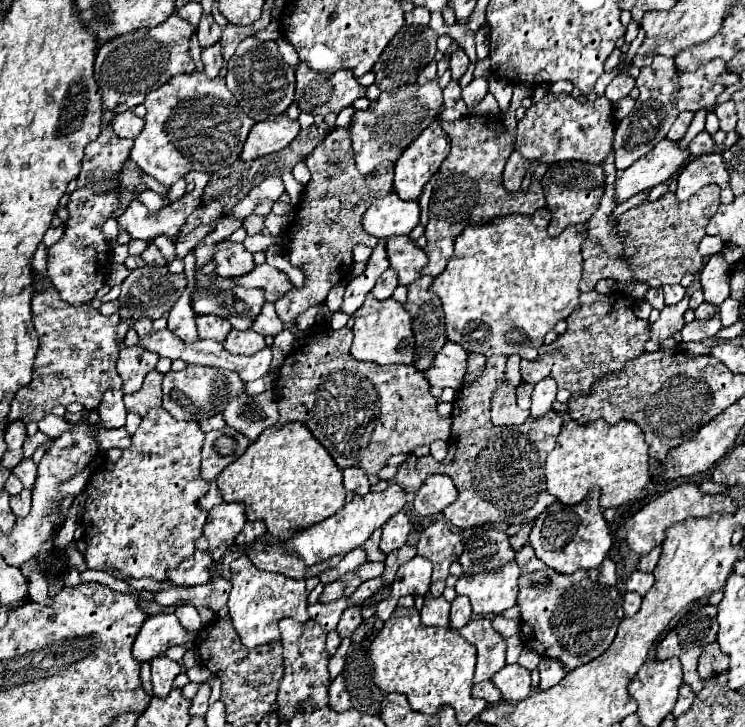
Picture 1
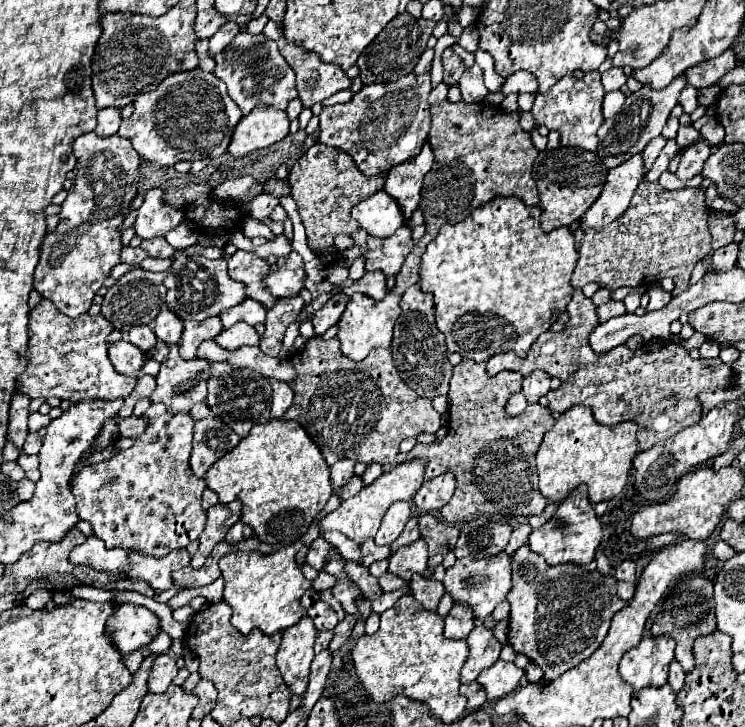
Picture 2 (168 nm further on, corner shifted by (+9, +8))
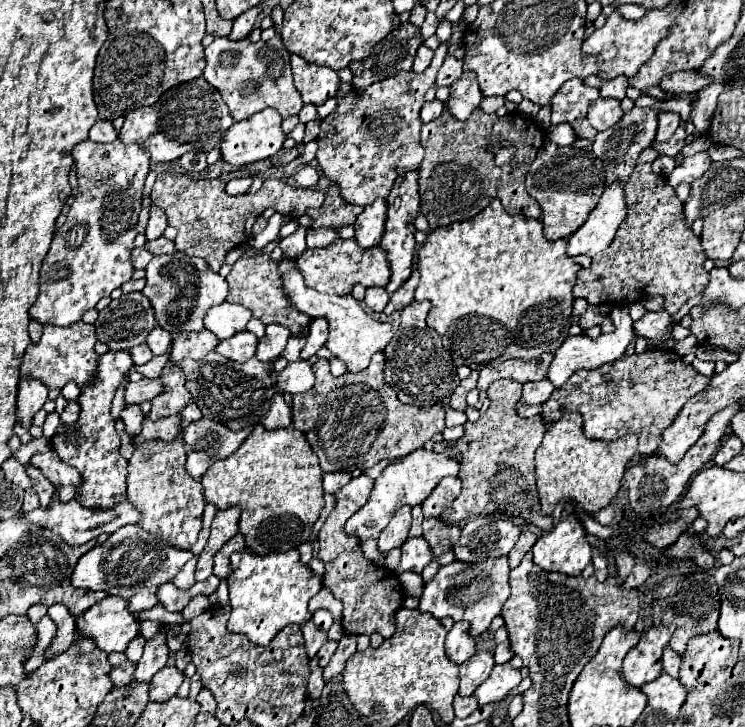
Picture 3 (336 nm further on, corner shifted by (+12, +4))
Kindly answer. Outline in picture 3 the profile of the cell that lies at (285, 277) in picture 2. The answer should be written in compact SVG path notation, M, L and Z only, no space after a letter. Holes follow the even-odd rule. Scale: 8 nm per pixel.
M282 258L280 260L280 276L284 280L284 292L288 300L302 312L312 318L324 316L330 324L330 336L326 340L326 348L346 364L348 372L360 372L368 368L372 354L382 352L394 332L398 330L400 324L400 312L384 314L384 312L372 312L366 308L362 300L356 300L352 294L348 296L330 296L330 294L320 294L314 288L308 288L304 284L302 272L296 268L296 260L292 258Z

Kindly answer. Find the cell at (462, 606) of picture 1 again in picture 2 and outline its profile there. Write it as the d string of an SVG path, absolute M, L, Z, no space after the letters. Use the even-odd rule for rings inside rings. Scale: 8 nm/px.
M453 604L449 616L445 618L445 636L453 640L465 640L475 626L475 618L471 608L463 604Z

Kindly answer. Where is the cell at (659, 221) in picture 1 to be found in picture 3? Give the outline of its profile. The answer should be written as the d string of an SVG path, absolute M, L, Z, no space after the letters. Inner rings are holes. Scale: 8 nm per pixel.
M652 146L640 152L638 164L626 184L626 220L620 224L612 244L592 258L590 268L578 270L574 298L586 298L590 304L632 304L660 294L666 300L666 310L676 314L682 304L698 296L704 284L708 284L708 272L702 268L706 252L686 222L684 204L674 188L652 172L652 163L658 156L658 150Z

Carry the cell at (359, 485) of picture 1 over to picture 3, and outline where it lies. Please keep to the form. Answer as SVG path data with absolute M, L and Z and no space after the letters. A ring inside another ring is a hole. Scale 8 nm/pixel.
M328 472L324 474L324 492L334 494L338 492L342 486L346 486L350 482L350 474L348 472Z

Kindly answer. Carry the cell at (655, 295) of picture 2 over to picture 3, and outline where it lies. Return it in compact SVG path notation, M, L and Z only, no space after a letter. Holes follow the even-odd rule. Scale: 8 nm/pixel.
M664 308L658 312L646 312L640 320L634 322L634 328L638 336L644 336L648 340L660 340L660 342L672 340L670 314Z

